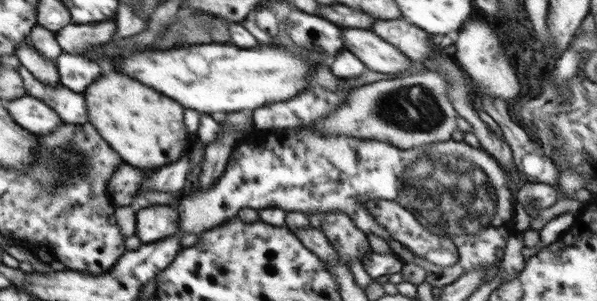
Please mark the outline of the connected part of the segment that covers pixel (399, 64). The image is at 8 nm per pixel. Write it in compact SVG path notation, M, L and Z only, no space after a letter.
M346 28L343 36L345 48L351 50L367 66L367 70L398 74L415 65L404 53L371 30Z

